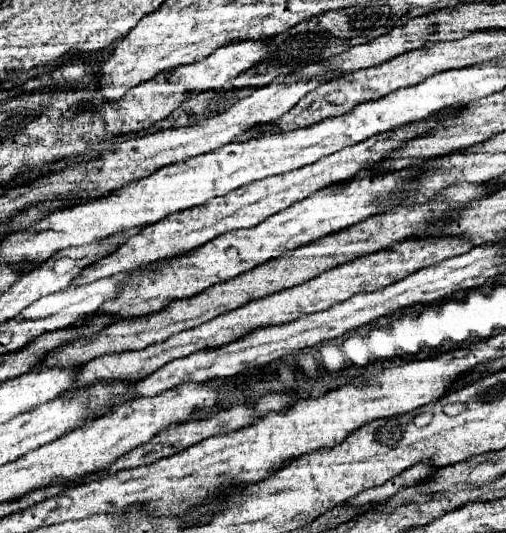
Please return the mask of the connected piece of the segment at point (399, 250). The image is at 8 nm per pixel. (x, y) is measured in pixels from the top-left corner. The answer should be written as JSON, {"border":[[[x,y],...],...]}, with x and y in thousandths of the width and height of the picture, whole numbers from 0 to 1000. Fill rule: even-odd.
{"border":[[[905,445],[826,448],[826,452],[822,448],[802,448],[802,452],[791,452],[791,456],[775,460],[771,467],[755,467],[751,475],[719,478],[719,482],[708,482],[704,490],[668,497],[664,505],[652,505],[648,512],[617,520],[617,527],[605,527],[605,531],[585,535],[577,542],[561,542],[553,550],[538,550],[534,557],[522,557],[522,561],[494,565],[494,568],[462,580],[458,587],[443,587],[435,595],[423,595],[419,602],[411,602],[403,610],[379,614],[379,617],[360,621],[352,629],[340,629],[328,640],[292,647],[281,659],[245,659],[245,662],[221,662],[221,666],[190,670],[190,674],[174,677],[158,692],[158,700],[150,700],[150,719],[138,730],[130,730],[123,737],[123,745],[138,745],[154,730],[166,730],[166,722],[182,722],[182,719],[194,719],[194,715],[277,715],[277,711],[292,707],[296,700],[304,700],[308,692],[316,692],[320,685],[328,685],[328,681],[336,681],[344,674],[372,670],[375,662],[387,662],[387,659],[407,655],[407,651],[451,647],[455,640],[466,640],[470,632],[478,632],[490,621],[502,621],[510,614],[561,610],[561,606],[581,602],[581,598],[589,598],[597,591],[652,580],[656,572],[664,572],[672,565],[684,565],[688,557],[696,557],[704,550],[759,542],[759,538],[767,538],[767,535],[806,520],[810,512],[818,512],[826,505],[838,505],[838,501],[858,497],[866,490],[877,490],[885,482],[917,478],[917,475],[925,475],[925,467],[933,467],[933,456],[925,448],[905,448]]]}

